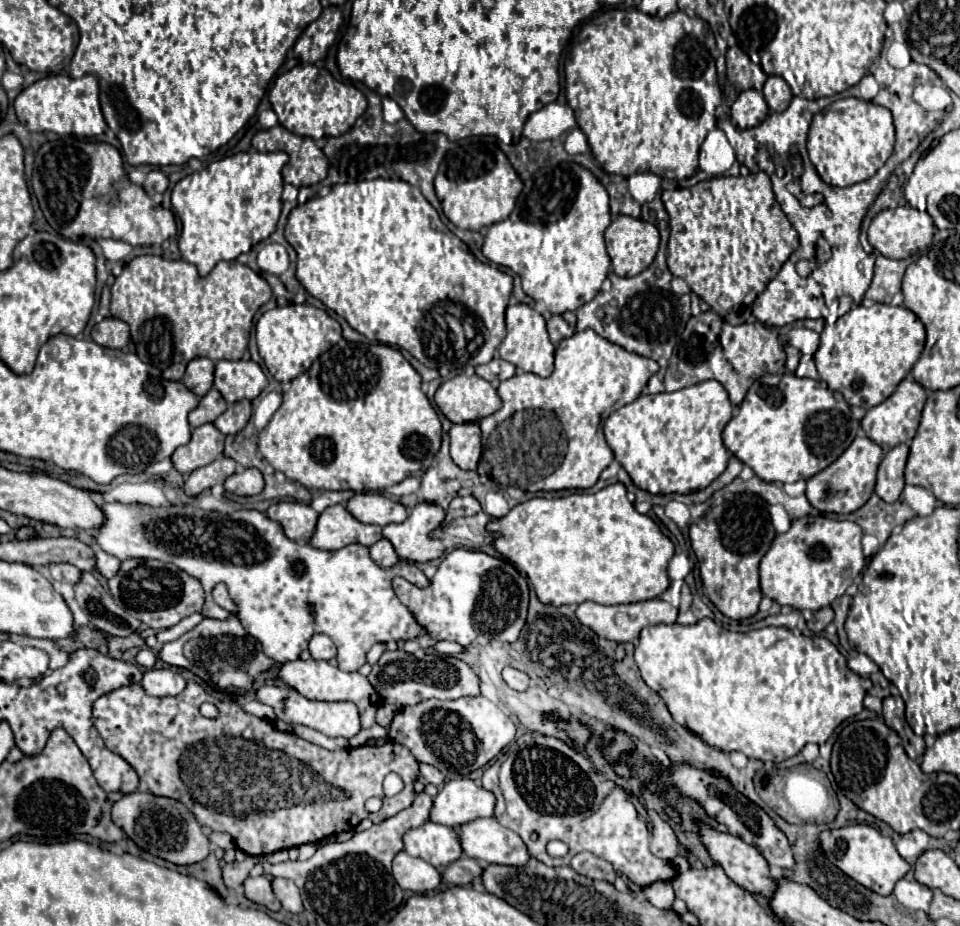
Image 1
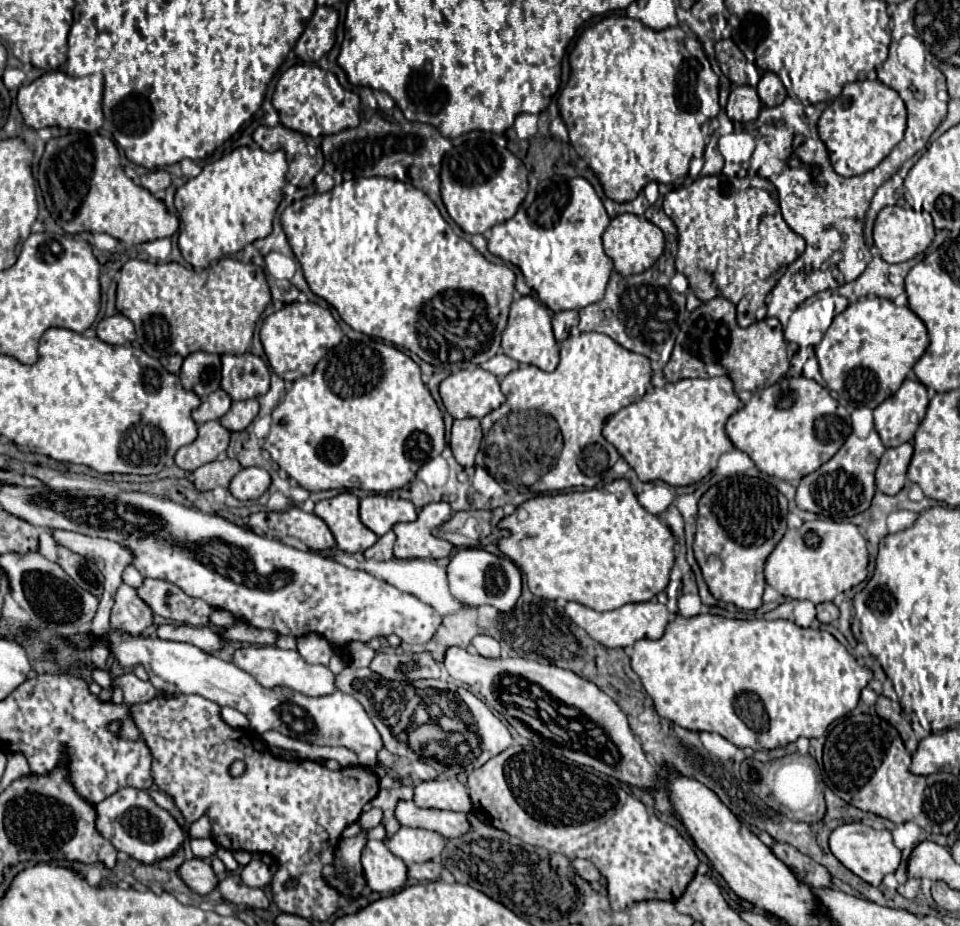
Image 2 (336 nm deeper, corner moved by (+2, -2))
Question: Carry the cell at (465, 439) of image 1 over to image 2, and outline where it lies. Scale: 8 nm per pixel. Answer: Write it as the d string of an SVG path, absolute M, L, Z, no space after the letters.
M474 417L454 421L452 435L450 435L450 447L456 457L456 461L462 467L474 467L474 457L482 443L482 429L480 421Z

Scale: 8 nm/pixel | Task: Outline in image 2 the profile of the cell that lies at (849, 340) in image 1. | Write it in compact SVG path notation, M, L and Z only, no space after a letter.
M866 295L834 317L830 329L816 347L816 359L828 389L838 393L840 403L876 409L898 391L906 373L922 357L926 347L926 325L908 303L894 305L890 299Z

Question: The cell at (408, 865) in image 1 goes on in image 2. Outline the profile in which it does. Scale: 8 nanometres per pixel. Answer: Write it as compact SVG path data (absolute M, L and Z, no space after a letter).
M370 839L362 851L362 869L368 889L376 893L398 891L408 879L406 863L392 855L386 843L376 839Z

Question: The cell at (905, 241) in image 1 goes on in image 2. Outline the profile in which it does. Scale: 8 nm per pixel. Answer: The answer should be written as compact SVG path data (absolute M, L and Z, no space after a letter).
M884 207L878 213L878 219L874 223L874 243L880 249L880 255L886 263L902 263L918 253L924 253L928 245L932 243L936 234L936 229L932 225L930 215L926 213L916 213L914 209L904 209L904 207Z

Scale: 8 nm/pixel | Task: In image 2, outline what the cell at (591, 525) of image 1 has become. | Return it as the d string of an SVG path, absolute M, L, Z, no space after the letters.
M616 479L604 487L598 487L598 489L588 489L588 491L572 491L572 493L558 493L558 495L538 495L534 499L528 499L524 501L522 505L516 507L516 511L508 517L504 517L500 523L498 523L500 529L508 529L510 531L510 537L504 537L500 539L498 543L498 549L508 557L512 559L518 569L526 575L526 581L528 581L528 589L538 595L538 597L544 597L544 599L566 599L566 601L576 601L576 603L582 603L594 611L612 611L612 609L618 609L626 603L640 603L640 601L650 601L654 599L660 591L666 589L668 585L668 575L670 575L670 569L674 565L674 535L670 531L670 527L666 523L660 521L658 515L650 515L636 499L636 493L632 491L630 483L626 479Z

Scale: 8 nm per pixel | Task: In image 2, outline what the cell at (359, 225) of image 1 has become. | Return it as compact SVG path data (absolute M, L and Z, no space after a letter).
M358 177L358 179L344 181L328 193L314 193L288 205L282 213L282 227L284 227L284 233L288 237L288 243L294 255L298 257L302 265L304 277L312 293L328 301L354 331L366 333L370 337L378 337L396 347L404 347L416 353L422 361L448 369L448 371L454 371L456 367L468 369L472 365L480 365L500 351L500 335L506 329L508 309L510 309L512 293L514 293L514 281L516 281L514 271L508 269L506 265L494 265L488 259L484 259L484 255L480 255L466 239L458 237L452 231L452 227L444 221L438 207L428 199L428 195L424 191L418 191L416 187L410 187L410 183L402 183L398 179L388 179L388 177Z

